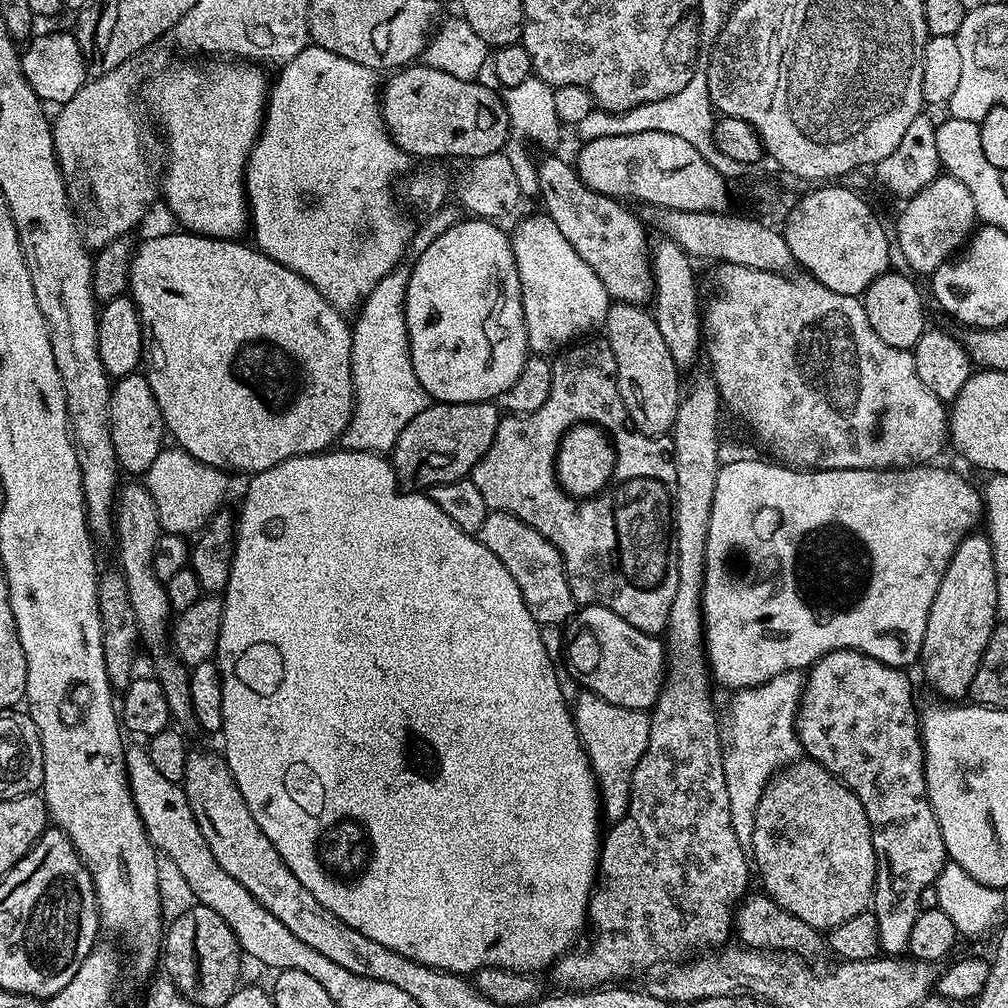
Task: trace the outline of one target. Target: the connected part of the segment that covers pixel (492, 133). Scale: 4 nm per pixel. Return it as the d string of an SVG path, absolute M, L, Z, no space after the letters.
M405 66L399 70L393 71L392 76L388 81L383 81L382 95L379 97L380 113L384 115L384 127L388 130L388 135L391 136L392 141L407 152L409 157L416 158L416 156L429 156L430 159L436 160L439 156L468 156L467 158L475 158L478 156L489 156L495 152L503 153L506 145L510 139L510 125L508 122L508 111L504 105L501 93L499 91L491 92L486 85L480 84L475 79L463 80L456 78L453 74L444 73L440 69L429 68L427 66Z

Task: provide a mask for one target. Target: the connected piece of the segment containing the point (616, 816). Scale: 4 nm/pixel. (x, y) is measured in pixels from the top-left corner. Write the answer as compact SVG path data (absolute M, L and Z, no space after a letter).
M580 690L576 704L580 707L580 716L578 712L575 717L576 732L596 776L603 815L609 816L612 822L621 820L628 813L628 800L632 796L632 772L638 766L650 738L652 722L649 713L640 708L623 708L613 704L610 708L612 716L600 716L600 711L606 708L604 699L587 690Z

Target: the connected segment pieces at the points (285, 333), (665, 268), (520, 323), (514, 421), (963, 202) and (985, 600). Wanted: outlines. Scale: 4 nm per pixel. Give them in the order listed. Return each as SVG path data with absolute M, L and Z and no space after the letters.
M176 230L180 232L168 232L165 236L152 236L144 245L137 247L132 254L132 273L128 275L128 286L130 295L137 308L140 309L140 325L144 327L144 342L146 345L146 375L150 382L150 390L154 390L154 398L158 402L158 410L162 410L162 418L164 426L169 437L172 436L175 443L184 452L190 453L198 462L202 462L206 466L214 466L223 470L225 473L233 474L232 472L248 472L247 474L255 474L257 472L265 472L270 470L270 466L278 466L278 462L286 462L295 456L315 456L325 450L331 449L337 443L348 428L348 423L352 420L353 414L353 388L351 378L351 348L352 348L352 331L350 324L344 320L345 313L336 309L324 295L314 286L310 286L310 282L306 282L306 278L302 278L298 274L294 274L294 270L290 270L286 266L282 266L278 262L274 262L263 252L255 247L247 248L244 244L236 244L235 239L218 240L214 236L202 236L187 230Z
M661 238L650 248L652 282L654 285L654 315L658 331L674 358L677 368L687 370L702 352L702 304L696 289L696 276L692 273L693 257L682 250L673 240Z
M464 219L450 226L442 238L430 242L424 253L415 257L405 298L414 373L431 399L442 404L492 402L503 397L518 382L522 366L530 359L520 279L509 233L490 220Z
M599 339L577 343L551 361L550 398L542 410L529 416L505 415L490 450L472 468L470 478L489 510L511 512L556 547L577 605L609 608L639 632L660 634L668 627L670 606L678 594L673 520L676 461L667 435L646 436L629 426L616 385L614 350L607 339Z
M940 174L916 196L903 205L904 213L896 224L894 240L900 243L904 260L913 268L911 271L931 274L938 266L942 266L951 256L952 251L965 247L977 227L978 219L975 214L974 201L970 191L960 181L952 176Z
M980 530L965 536L954 550L946 566L946 574L938 586L934 606L930 606L930 618L926 618L926 638L922 653L922 665L928 680L941 692L948 702L960 702L971 693L974 674L982 662L982 654L992 637L992 629L998 624L998 578L995 576L994 550L992 541Z

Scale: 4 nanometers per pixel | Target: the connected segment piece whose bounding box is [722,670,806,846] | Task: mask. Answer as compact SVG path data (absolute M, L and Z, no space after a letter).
M803 671L783 672L770 678L765 684L753 688L743 688L735 693L732 709L728 712L728 728L726 724L726 739L723 741L724 773L726 786L730 794L730 818L734 826L734 834L738 834L740 843L751 845L752 835L756 829L756 807L764 792L772 783L774 777L785 766L801 759L802 745L798 731L798 713L804 694L806 676Z

